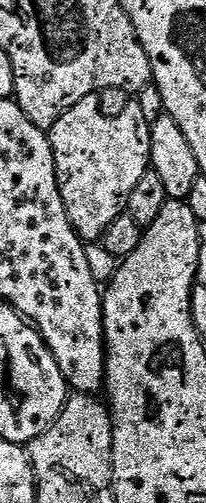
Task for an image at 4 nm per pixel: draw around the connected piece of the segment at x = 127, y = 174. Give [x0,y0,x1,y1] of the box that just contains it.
[49,95,152,241]

